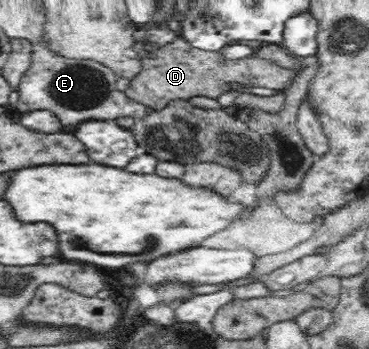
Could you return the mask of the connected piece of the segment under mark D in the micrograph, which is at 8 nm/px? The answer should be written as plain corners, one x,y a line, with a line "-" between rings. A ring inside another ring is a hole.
135,25
133,40
143,41
145,48
152,50
154,58
141,58
142,70
129,82
129,87
124,92
127,97
148,108
161,109
168,101
188,100
197,95
217,100
224,91
235,89
235,85
229,87
229,83
237,83
241,87
267,87
284,91
298,74
297,71
276,67
269,60
253,56
223,60
219,52
197,49
181,37
163,48
155,48
147,41
146,30
140,28
140,25

